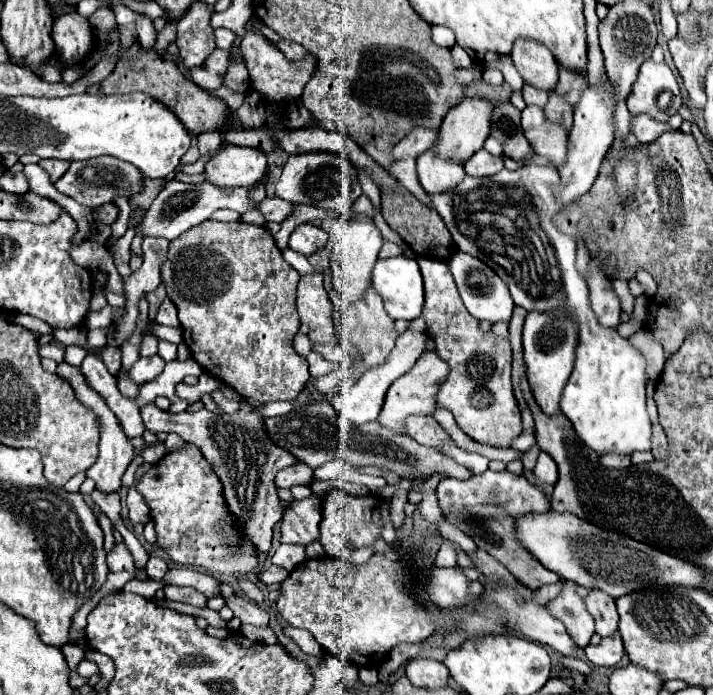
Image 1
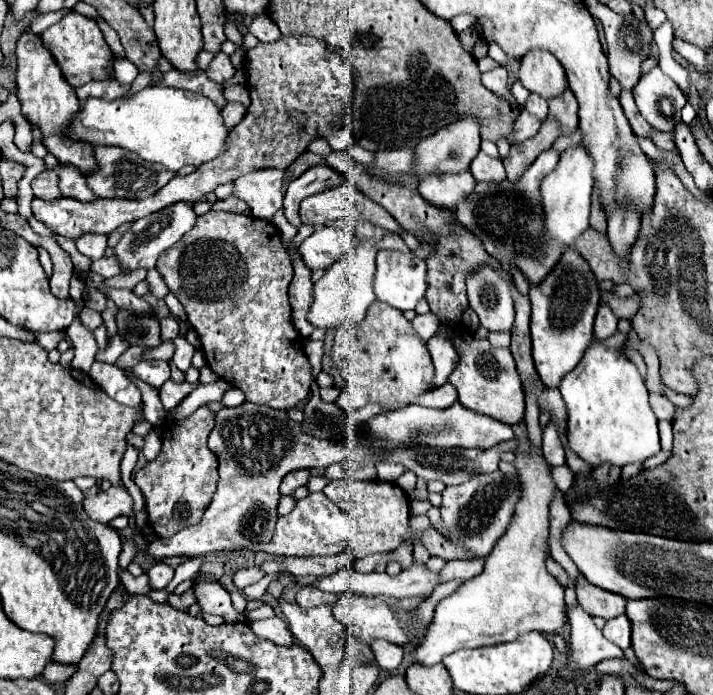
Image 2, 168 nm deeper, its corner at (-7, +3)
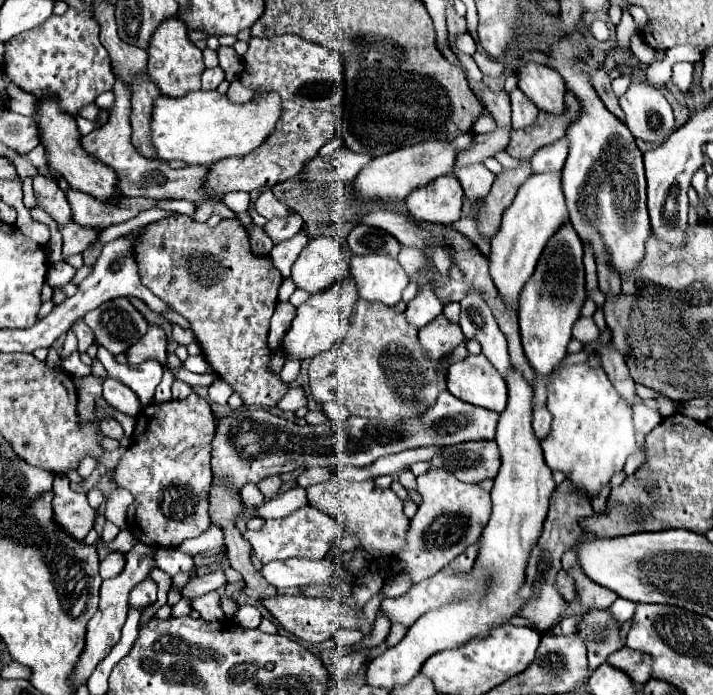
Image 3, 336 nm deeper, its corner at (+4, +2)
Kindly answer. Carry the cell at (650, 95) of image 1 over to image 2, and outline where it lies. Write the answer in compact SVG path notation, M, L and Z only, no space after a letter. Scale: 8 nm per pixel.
M659 66L641 76L633 98L643 118L663 132L673 130L681 122L681 110L687 104L687 96Z

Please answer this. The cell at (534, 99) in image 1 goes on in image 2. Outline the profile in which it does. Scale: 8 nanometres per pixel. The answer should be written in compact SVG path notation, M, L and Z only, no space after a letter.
M531 94L531 96L527 98L527 102L525 102L525 108L527 108L531 114L539 116L541 120L545 120L545 116L547 116L547 112L549 112L547 98L543 98L543 96L539 96L539 94Z

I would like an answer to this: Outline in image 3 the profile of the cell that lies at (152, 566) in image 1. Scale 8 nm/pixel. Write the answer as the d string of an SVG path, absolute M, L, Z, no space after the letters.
M144 579L140 585L136 585L132 591L130 591L130 597L128 597L128 607L130 609L142 609L142 607L148 607L156 601L156 583L152 579Z

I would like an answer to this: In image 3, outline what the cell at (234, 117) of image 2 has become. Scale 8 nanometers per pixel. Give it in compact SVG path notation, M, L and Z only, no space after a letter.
M234 79L232 83L230 83L230 89L228 89L228 99L230 101L236 101L236 103L244 103L244 101L248 101L248 99L252 99L252 95L254 95L254 91L252 89L248 89L246 85L242 85L242 81L240 79Z

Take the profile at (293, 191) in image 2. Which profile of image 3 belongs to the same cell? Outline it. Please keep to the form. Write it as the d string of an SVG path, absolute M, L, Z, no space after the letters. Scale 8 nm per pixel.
M290 215L286 219L272 219L262 229L272 239L272 243L278 245L280 241L294 237L302 229L302 225L304 225L304 221L300 215Z

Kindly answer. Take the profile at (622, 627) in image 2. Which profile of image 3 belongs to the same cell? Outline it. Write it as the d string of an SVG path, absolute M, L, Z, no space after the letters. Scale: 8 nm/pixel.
M620 597L610 607L610 613L612 613L612 617L616 617L618 625L622 625L628 619L632 619L634 611L636 611L636 603L628 601L628 599L620 599Z

